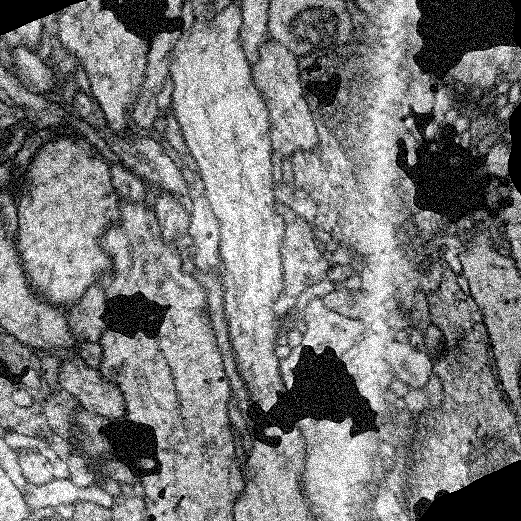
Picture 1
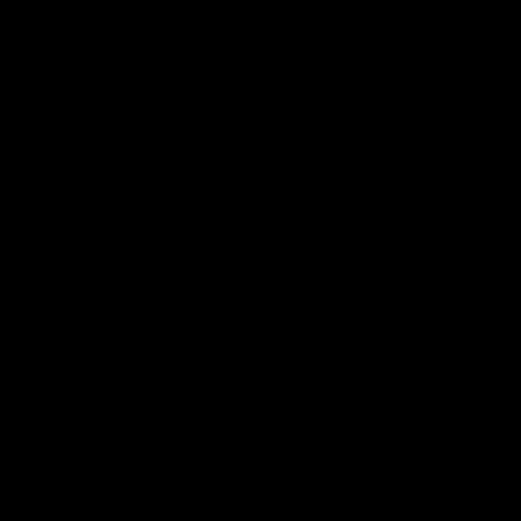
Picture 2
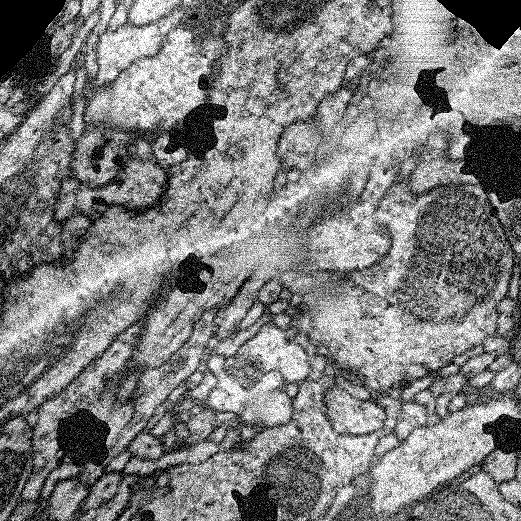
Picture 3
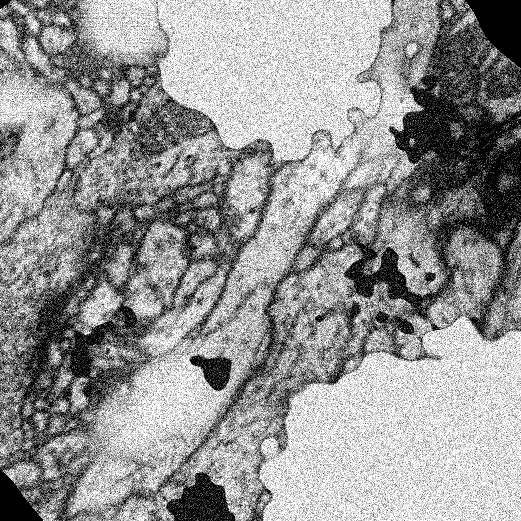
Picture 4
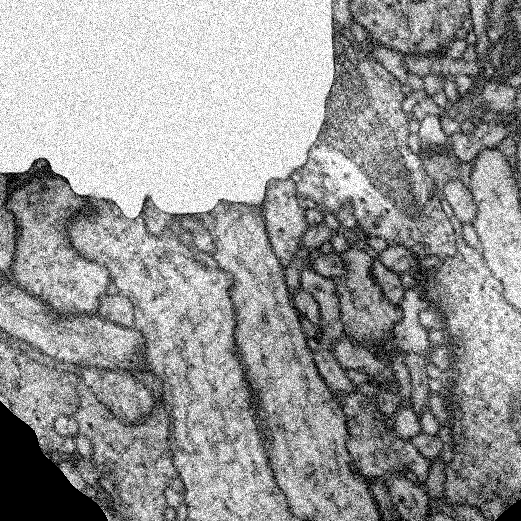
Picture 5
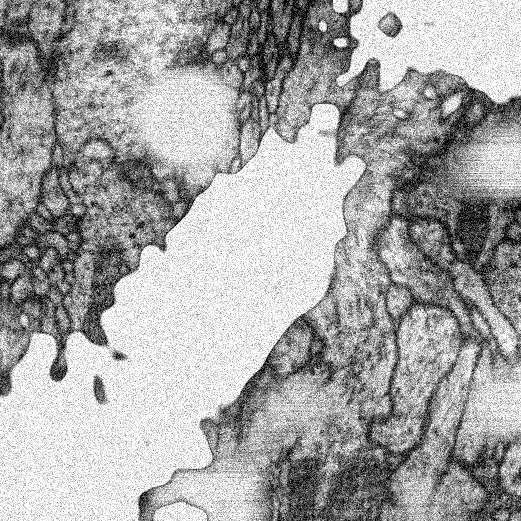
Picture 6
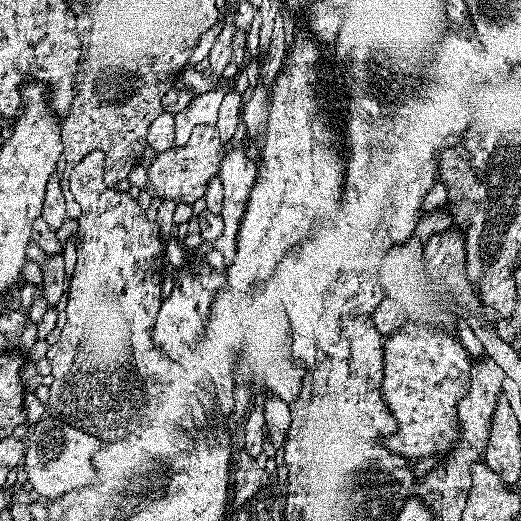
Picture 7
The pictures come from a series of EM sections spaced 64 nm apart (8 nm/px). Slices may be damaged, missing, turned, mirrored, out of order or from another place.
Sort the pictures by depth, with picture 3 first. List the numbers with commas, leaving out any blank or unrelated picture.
3, 7, 6, 4, 5, 1

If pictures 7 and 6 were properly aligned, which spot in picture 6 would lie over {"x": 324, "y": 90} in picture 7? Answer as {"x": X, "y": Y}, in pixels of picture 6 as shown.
{"x": 320, "y": 98}

